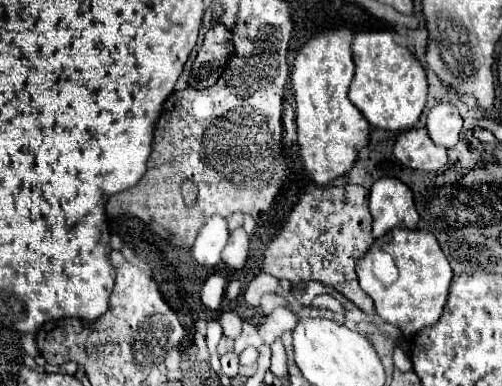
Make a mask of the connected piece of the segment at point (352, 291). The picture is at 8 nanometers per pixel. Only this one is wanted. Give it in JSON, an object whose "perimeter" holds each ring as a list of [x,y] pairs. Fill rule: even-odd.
{"perimeter":[[[302,184],[302,192],[276,236],[266,244],[262,254],[262,270],[276,278],[288,278],[294,286],[304,280],[320,280],[350,298],[358,308],[372,314],[374,302],[358,286],[354,272],[356,262],[370,250],[372,216],[368,210],[368,190],[346,184],[336,188],[318,188]]]}

